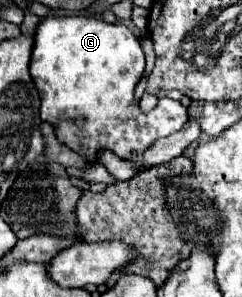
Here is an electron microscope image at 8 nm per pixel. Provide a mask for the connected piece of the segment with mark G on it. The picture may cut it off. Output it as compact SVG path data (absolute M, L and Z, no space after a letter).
M60 16L40 20L34 34L30 74L40 92L42 120L54 124L58 140L78 152L84 164L94 162L96 152L102 148L112 150L120 158L128 158L132 152L146 150L146 146L154 140L182 130L188 122L186 108L178 100L168 97L159 98L154 112L140 112L134 100L134 88L144 74L144 52L138 38L122 24L108 24L94 16Z

